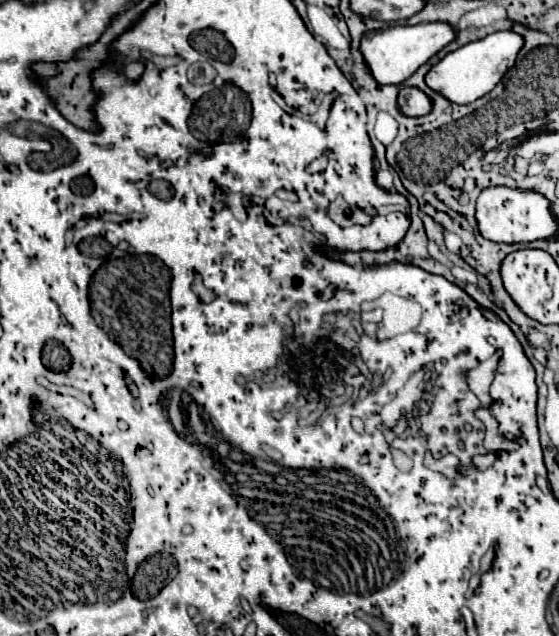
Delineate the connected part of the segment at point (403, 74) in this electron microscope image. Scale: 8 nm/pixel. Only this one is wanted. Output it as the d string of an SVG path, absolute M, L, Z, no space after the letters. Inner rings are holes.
M429 22L417 26L391 26L383 30L371 30L363 34L359 52L367 70L379 84L403 84L421 64L435 56L443 46L455 38L455 32L445 22Z

